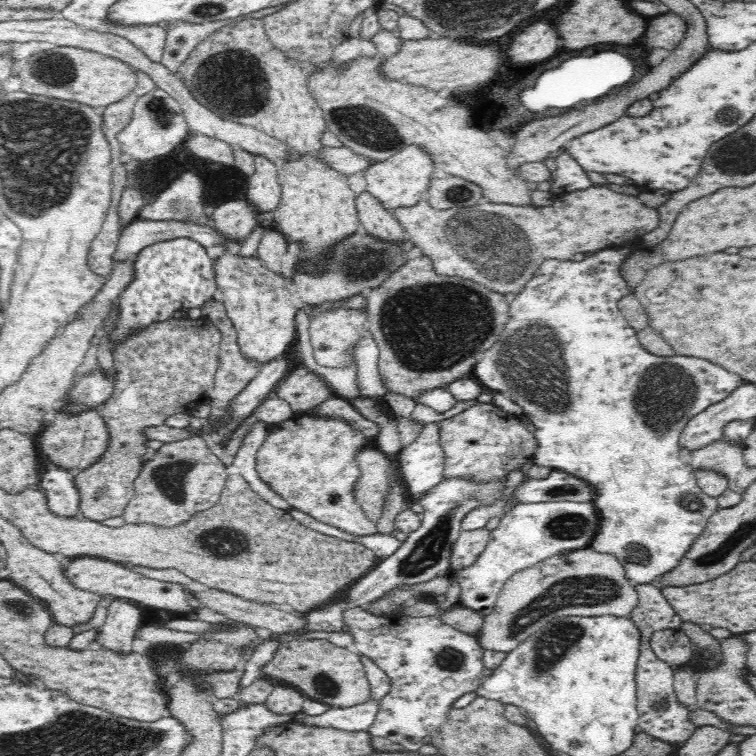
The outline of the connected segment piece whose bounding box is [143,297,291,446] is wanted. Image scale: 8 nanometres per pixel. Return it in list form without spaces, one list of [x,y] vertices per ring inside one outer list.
[[[219,297],[207,300],[200,309],[202,316],[209,319],[222,335],[219,346],[218,368],[215,372],[213,390],[208,395],[209,399],[207,401],[211,406],[210,416],[203,420],[204,426],[202,426],[200,432],[193,429],[187,430],[187,427],[173,428],[164,424],[146,427],[143,430],[146,439],[171,443],[207,433],[213,436],[217,443],[224,446],[225,442],[230,440],[232,433],[237,429],[238,423],[253,414],[254,409],[267,399],[268,394],[276,389],[276,386],[286,376],[286,372],[288,372],[288,362],[291,361],[287,356],[288,354],[284,357],[269,360],[264,364],[260,364],[260,362],[248,359],[242,355],[237,341],[236,329],[227,315],[224,303]]]

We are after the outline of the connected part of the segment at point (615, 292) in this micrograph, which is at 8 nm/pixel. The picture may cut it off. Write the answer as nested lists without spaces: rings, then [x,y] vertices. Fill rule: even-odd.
[[[629,244],[619,249],[604,249],[595,253],[586,254],[582,261],[571,260],[545,260],[544,264],[534,267],[535,275],[521,291],[509,297],[509,321],[504,325],[496,344],[484,352],[480,361],[477,361],[473,372],[476,378],[483,382],[489,390],[498,391],[508,395],[512,401],[522,407],[524,414],[536,427],[535,438],[537,439],[537,450],[534,462],[537,466],[550,468],[553,471],[561,471],[576,476],[594,487],[595,500],[593,504],[597,509],[599,528],[596,536],[592,539],[590,546],[606,554],[616,555],[616,558],[625,566],[625,576],[634,585],[656,583],[662,575],[669,574],[684,558],[684,554],[692,548],[696,538],[706,528],[710,519],[720,506],[716,498],[704,493],[698,486],[694,477],[694,468],[690,464],[684,464],[680,460],[680,436],[688,421],[699,412],[707,409],[710,405],[722,402],[730,396],[733,390],[742,386],[746,381],[738,374],[731,373],[728,369],[718,366],[706,359],[687,356],[658,356],[648,352],[642,347],[636,338],[636,332],[628,326],[624,316],[618,310],[618,300],[633,294],[633,288],[628,287],[624,275],[620,272],[622,262],[634,252],[635,246]],[[640,382],[644,382],[644,398],[638,398]]]

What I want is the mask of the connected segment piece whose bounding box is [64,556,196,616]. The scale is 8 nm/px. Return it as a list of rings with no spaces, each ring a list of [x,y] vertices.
[[[84,556],[74,557],[64,574],[69,578],[69,582],[76,588],[98,593],[104,599],[118,598],[134,601],[136,604],[143,604],[158,610],[168,610],[168,612],[180,612],[186,615],[194,615],[194,606],[190,605],[190,600],[194,600],[193,590],[186,588],[182,584],[170,582],[160,582],[145,578],[142,574],[137,574],[124,563],[112,562],[102,558]]]

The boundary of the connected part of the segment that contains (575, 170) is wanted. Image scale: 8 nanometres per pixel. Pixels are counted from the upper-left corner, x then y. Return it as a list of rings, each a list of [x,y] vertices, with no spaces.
[[[566,149],[556,158],[556,171],[551,180],[551,191],[554,194],[572,193],[593,185],[586,171],[574,160]]]

